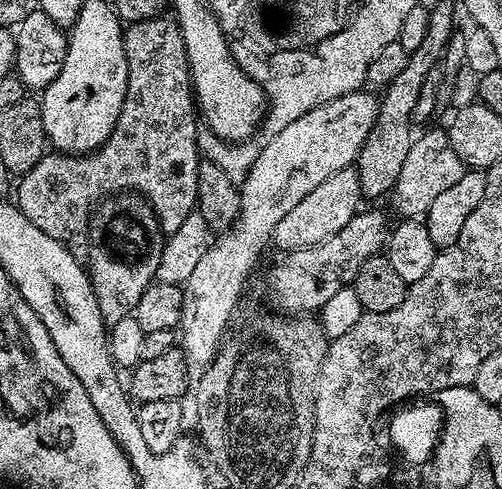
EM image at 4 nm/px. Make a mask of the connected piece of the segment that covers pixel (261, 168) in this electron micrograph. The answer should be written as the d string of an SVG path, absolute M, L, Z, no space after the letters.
M366 89L355 90L305 112L305 116L293 120L293 124L288 124L269 140L256 162L248 168L239 192L239 215L230 228L218 235L219 242L210 243L182 287L183 311L177 330L181 335L183 357L192 371L202 372L211 365L228 333L227 325L243 294L247 276L263 249L272 245L277 223L301 199L309 196L317 184L329 180L333 172L355 165L365 136L369 136L379 112L380 99L367 93Z

